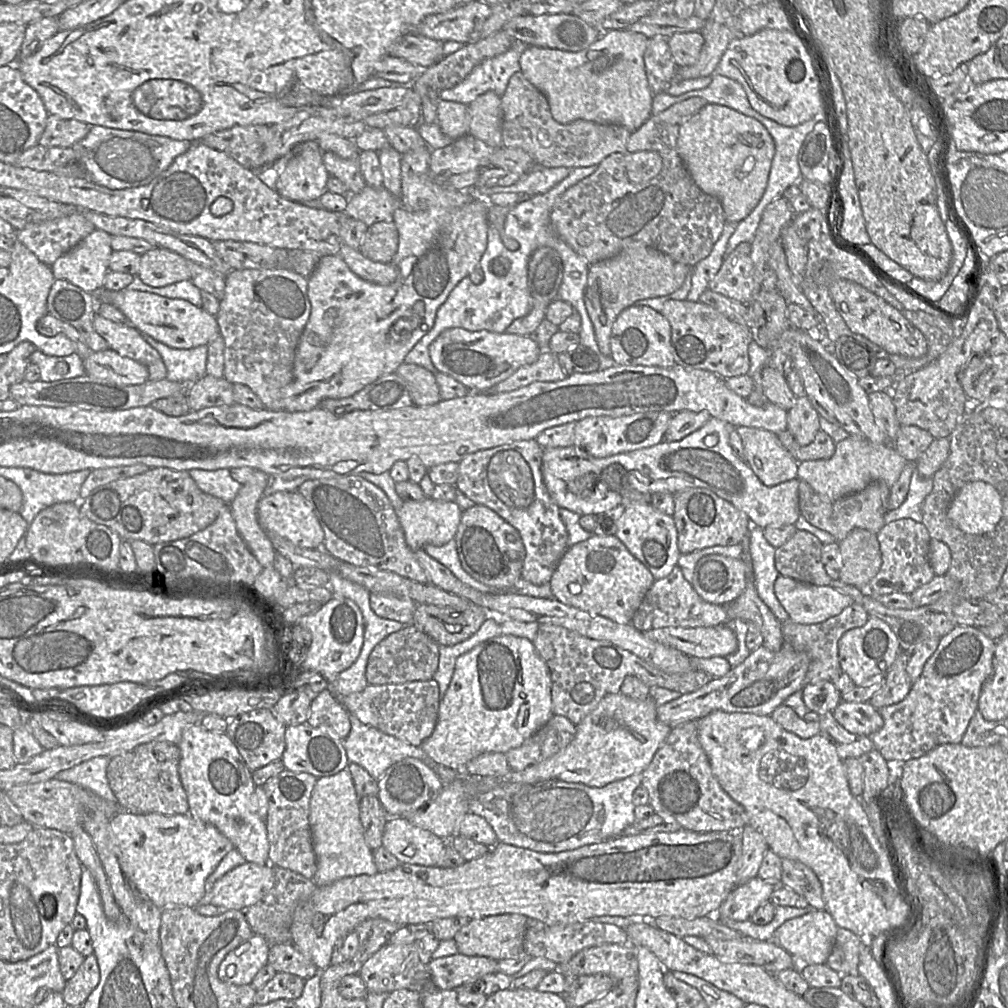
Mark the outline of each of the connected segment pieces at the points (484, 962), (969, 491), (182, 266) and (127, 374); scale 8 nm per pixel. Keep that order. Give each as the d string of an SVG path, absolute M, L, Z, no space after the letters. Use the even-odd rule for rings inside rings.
M460 953L431 959L427 966L431 985L439 990L458 990L471 981L498 972L495 959Z
M983 481L969 482L953 498L947 516L965 533L990 532L1002 517L1001 496L988 483Z
M154 247L140 255L137 277L152 287L164 287L191 278L192 261L161 248Z
M110 349L90 352L83 364L86 375L119 385L143 384L149 378L145 365Z

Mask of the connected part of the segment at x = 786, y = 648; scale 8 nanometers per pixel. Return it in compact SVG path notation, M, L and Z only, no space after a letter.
M786 643L778 652L761 646L752 651L742 663L732 667L723 677L712 678L696 691L659 705L657 717L672 729L683 722L700 719L713 711L752 713L770 716L786 731L802 739L809 739L820 734L820 721L806 722L783 703L789 696L805 687L808 667L808 657Z

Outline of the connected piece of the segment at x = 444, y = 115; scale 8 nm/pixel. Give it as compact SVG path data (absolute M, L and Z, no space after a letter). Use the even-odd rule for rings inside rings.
M439 99L436 122L446 136L452 140L457 140L469 134L470 115L468 106L458 102Z

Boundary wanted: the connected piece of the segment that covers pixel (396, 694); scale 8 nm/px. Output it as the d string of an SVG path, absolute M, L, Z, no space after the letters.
M434 679L428 681L413 681L402 684L368 685L363 691L352 693L344 697L336 697L349 715L354 715L363 724L369 725L383 733L399 738L413 746L421 746L433 733L440 705L438 683Z

